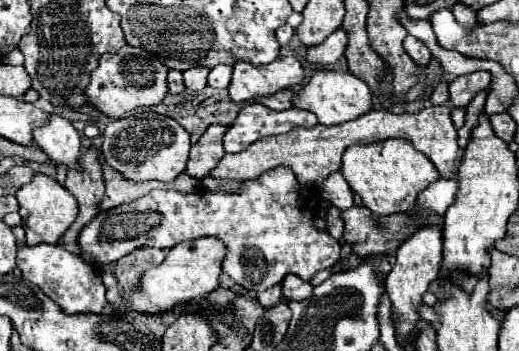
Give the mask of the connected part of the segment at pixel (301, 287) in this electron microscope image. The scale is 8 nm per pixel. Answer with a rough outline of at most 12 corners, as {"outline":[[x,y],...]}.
{"outline":[[295,274],[281,282],[283,298],[305,300],[313,296],[313,286]]}

